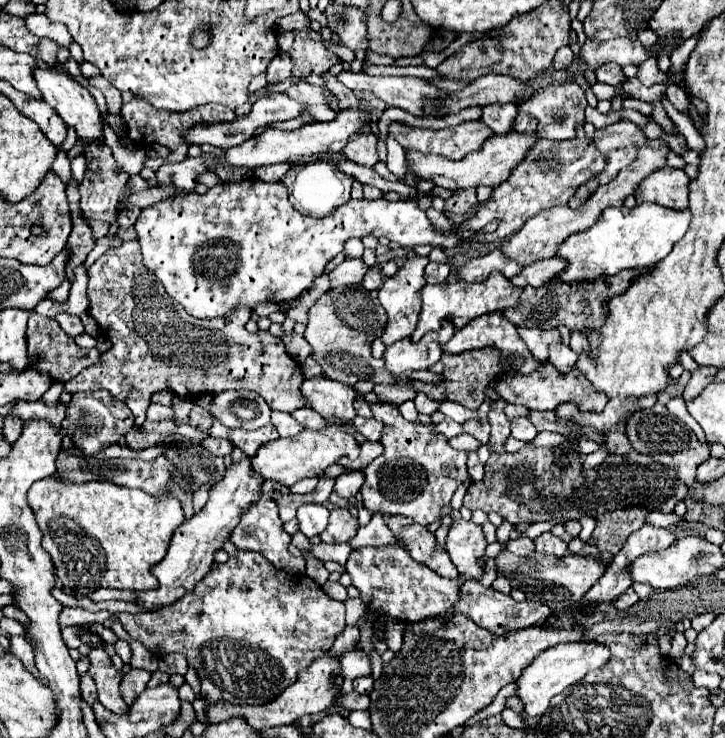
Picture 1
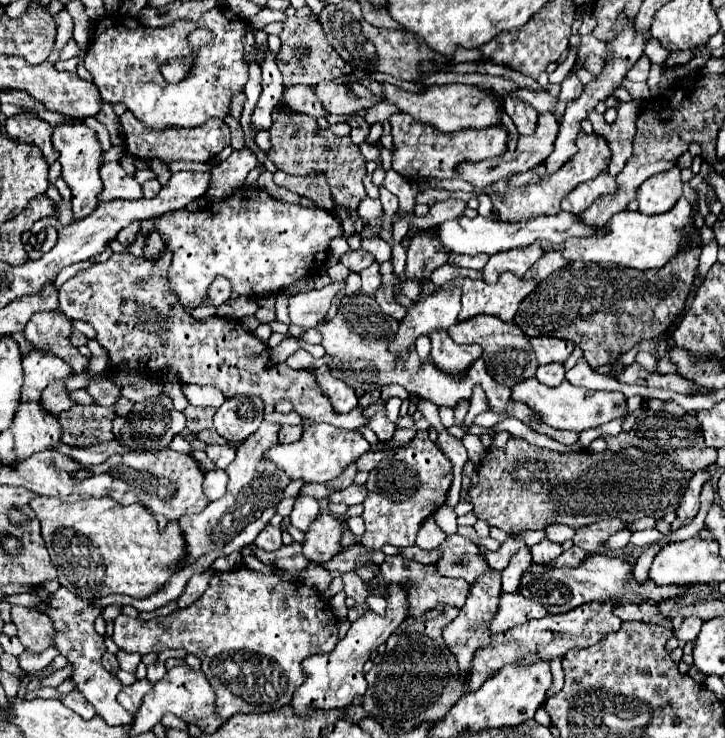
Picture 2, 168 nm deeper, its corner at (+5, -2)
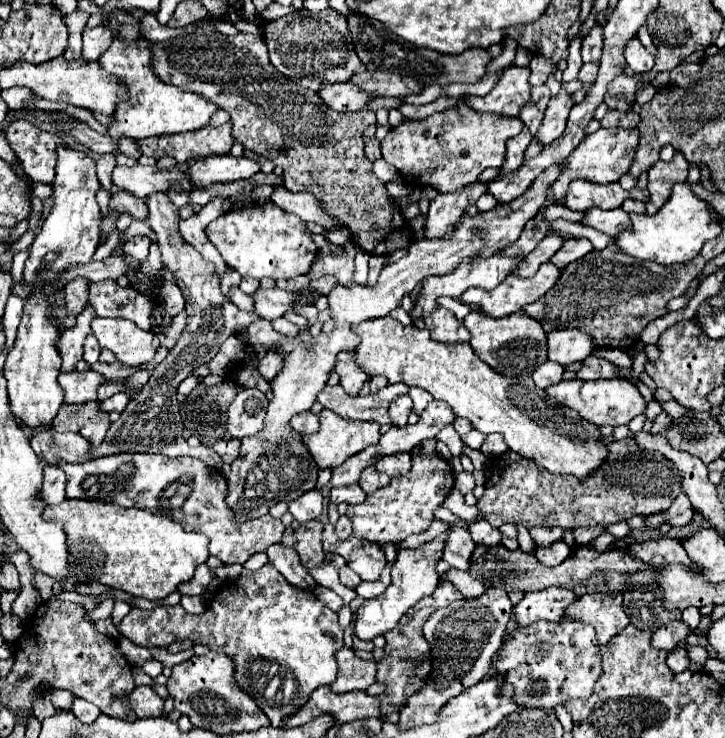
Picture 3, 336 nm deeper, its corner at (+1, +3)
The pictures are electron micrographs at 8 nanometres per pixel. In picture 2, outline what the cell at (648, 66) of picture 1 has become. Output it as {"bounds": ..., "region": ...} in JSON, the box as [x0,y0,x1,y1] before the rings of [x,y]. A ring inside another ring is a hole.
{"bounds":[627,54,651,82],"region":[[[643,54],[643,56],[633,64],[633,68],[629,70],[627,78],[629,78],[629,80],[635,80],[635,82],[645,82],[647,76],[649,76],[649,68],[651,68],[651,60]]]}

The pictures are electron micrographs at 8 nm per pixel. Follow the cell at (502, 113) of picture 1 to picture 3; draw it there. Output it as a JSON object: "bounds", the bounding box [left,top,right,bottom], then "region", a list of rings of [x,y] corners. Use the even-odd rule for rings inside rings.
{"bounds":[501,127,533,175],"region":[[[525,127],[517,137],[507,141],[507,157],[505,157],[505,163],[501,167],[501,175],[505,175],[511,169],[517,169],[523,163],[523,155],[525,155],[525,149],[529,147],[531,139],[533,139],[533,135]]]}

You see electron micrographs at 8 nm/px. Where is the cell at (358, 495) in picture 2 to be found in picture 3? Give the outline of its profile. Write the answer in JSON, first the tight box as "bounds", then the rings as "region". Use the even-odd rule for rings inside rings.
{"bounds":[331,485,365,505],"region":[[[347,485],[347,487],[333,487],[331,489],[331,503],[347,503],[347,505],[359,505],[365,501],[365,493],[359,485]]]}

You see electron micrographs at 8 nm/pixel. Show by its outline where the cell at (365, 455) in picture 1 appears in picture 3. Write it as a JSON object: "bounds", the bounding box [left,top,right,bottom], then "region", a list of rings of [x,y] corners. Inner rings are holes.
{"bounds":[375,453,411,477],"region":[[[397,453],[397,455],[389,455],[389,457],[381,457],[375,463],[377,471],[389,475],[389,477],[399,477],[409,473],[411,469],[411,455],[409,453]]]}

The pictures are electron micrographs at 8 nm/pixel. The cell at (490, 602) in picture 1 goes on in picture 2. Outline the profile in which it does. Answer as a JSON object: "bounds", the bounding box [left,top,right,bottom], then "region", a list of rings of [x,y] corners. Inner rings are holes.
{"bounds":[489,592,547,634],"region":[[[519,592],[513,594],[499,594],[499,610],[493,618],[493,622],[489,624],[489,634],[495,632],[505,632],[517,624],[525,624],[533,618],[543,618],[547,616],[547,612],[541,608],[541,604],[523,598]]]}

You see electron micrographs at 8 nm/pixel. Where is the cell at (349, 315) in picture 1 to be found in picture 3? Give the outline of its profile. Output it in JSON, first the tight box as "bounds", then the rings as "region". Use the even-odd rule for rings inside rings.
{"bounds":[353,317,609,481],"region":[[[391,317],[363,321],[355,325],[353,331],[361,337],[361,345],[357,347],[355,361],[369,377],[383,375],[387,377],[389,383],[405,383],[429,391],[437,401],[445,401],[457,417],[469,419],[477,431],[485,435],[501,433],[511,451],[537,461],[537,465],[547,469],[549,473],[575,475],[583,481],[585,477],[589,477],[593,471],[599,469],[599,465],[605,461],[609,453],[603,441],[605,437],[599,433],[597,425],[581,419],[579,413],[573,413],[573,409],[561,405],[559,401],[553,401],[553,397],[549,397],[545,389],[533,385],[531,377],[505,377],[493,371],[473,353],[469,343],[439,343],[429,337],[427,329],[419,329],[415,325],[405,327]]]}

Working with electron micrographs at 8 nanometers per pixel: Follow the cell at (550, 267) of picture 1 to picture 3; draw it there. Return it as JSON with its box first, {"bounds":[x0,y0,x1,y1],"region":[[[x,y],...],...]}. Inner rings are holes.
{"bounds":[551,239,593,269],"region":[[[565,239],[563,247],[551,257],[551,263],[559,269],[565,269],[565,265],[585,257],[585,253],[593,251],[593,245],[589,239]]]}

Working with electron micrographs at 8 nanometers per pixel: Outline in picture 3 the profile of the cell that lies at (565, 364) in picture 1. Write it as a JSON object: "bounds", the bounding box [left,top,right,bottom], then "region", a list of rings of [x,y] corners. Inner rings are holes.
{"bounds":[531,361,563,389],"region":[[[545,361],[541,367],[535,369],[535,373],[531,377],[533,377],[533,381],[535,381],[537,387],[547,389],[549,385],[555,385],[555,383],[561,381],[563,367],[557,365],[557,363],[553,363],[553,361]]]}

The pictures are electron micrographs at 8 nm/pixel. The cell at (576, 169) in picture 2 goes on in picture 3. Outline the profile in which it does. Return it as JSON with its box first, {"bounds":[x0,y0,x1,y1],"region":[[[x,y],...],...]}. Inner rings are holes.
{"bounds":[553,127,637,199],"region":[[[615,127],[615,129],[599,129],[593,135],[587,135],[581,145],[569,155],[569,163],[565,167],[565,173],[553,183],[553,195],[555,199],[565,197],[567,187],[573,179],[587,179],[593,183],[613,183],[619,181],[627,171],[629,165],[635,157],[635,149],[637,149],[637,129],[623,129],[623,127]]]}

